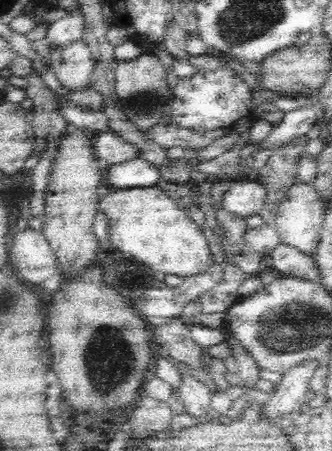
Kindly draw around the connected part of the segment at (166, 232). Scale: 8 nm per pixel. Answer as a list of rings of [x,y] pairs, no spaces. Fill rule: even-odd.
[[[162,185],[104,190],[99,194],[98,208],[108,215],[112,246],[125,254],[132,254],[138,262],[144,262],[160,276],[194,276],[210,270],[215,263],[203,231],[192,221],[190,214],[178,205],[176,198],[164,191]]]

